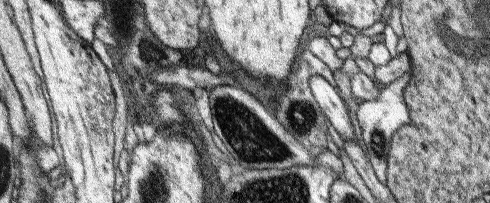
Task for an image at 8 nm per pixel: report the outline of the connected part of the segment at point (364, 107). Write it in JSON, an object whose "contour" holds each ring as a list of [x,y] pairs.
{"contour":[[[404,73],[398,79],[390,80],[385,88],[379,90],[379,96],[371,101],[358,102],[356,111],[358,125],[362,129],[362,141],[368,151],[368,159],[371,161],[377,178],[384,184],[387,183],[388,154],[391,148],[391,139],[395,131],[410,123],[409,107],[405,102],[404,90],[411,80],[411,75]]]}

